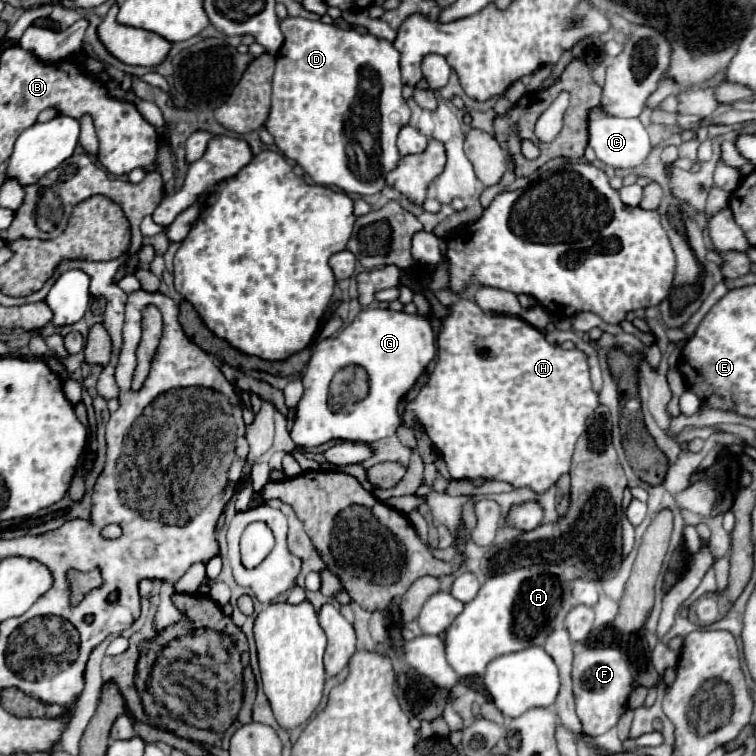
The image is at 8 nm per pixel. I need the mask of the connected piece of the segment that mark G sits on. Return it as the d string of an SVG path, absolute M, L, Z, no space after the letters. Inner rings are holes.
M414 294L414 304L418 306L416 316L384 308L364 308L354 322L340 330L334 338L316 342L312 358L302 376L304 396L298 402L296 420L290 430L292 440L300 448L322 446L330 440L374 442L396 434L396 428L400 426L398 400L414 386L436 354L434 332L428 322L430 306L422 294ZM348 364L366 368L372 384L368 396L356 406L356 410L354 402L348 402L342 408L330 406L332 376Z

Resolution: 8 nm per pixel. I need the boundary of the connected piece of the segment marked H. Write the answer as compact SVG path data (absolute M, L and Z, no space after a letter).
M466 298L454 302L448 308L448 316L442 320L442 326L440 326L436 342L438 342L438 362L436 362L436 368L430 374L428 384L418 392L418 396L412 402L406 404L406 410L402 414L402 424L408 426L408 428L414 428L416 424L420 424L424 428L424 432L432 440L434 448L438 450L438 454L442 454L444 462L448 464L448 472L450 472L450 476L454 480L464 480L464 478L466 480L472 480L472 478L500 480L500 482L512 484L514 488L530 488L536 494L544 494L552 484L556 484L560 480L560 476L570 472L574 446L576 446L580 434L586 428L588 416L598 408L598 394L592 388L588 358L586 358L586 354L582 350L578 350L578 348L564 350L558 344L550 344L538 328L530 326L522 318L504 316L504 314L486 314L472 300L466 300Z

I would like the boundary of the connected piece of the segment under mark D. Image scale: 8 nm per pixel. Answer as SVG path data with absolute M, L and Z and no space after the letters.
M284 18L280 22L282 34L284 34L284 44L276 54L276 72L274 72L274 80L272 80L272 110L270 110L270 118L266 122L266 130L274 136L274 144L282 150L282 154L290 160L294 160L298 166L304 168L304 172L320 186L334 186L346 194L360 194L360 196L368 196L368 194L376 194L386 186L386 176L388 172L392 172L398 162L400 162L400 154L396 148L396 136L400 132L402 126L408 124L410 120L410 108L406 104L406 100L402 98L402 82L400 82L400 54L398 50L392 46L392 42L376 38L374 34L366 32L360 34L356 30L340 30L334 24L324 24L322 20L308 20L308 18Z

